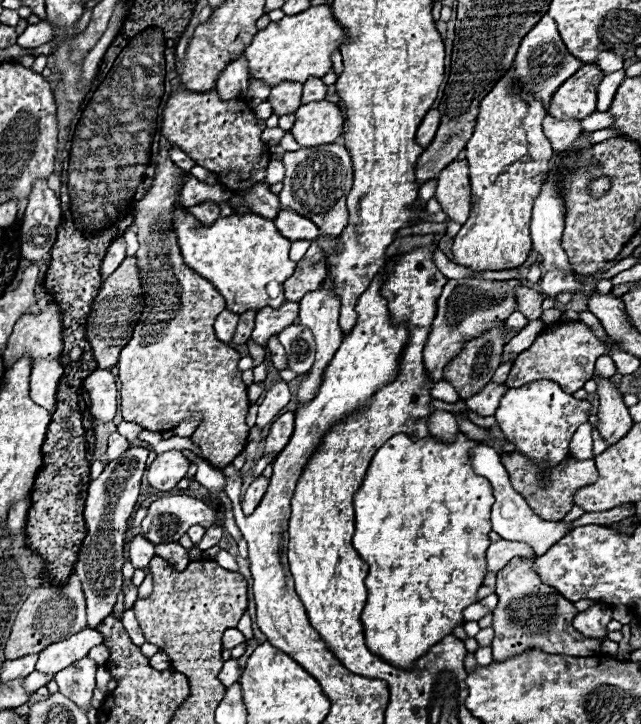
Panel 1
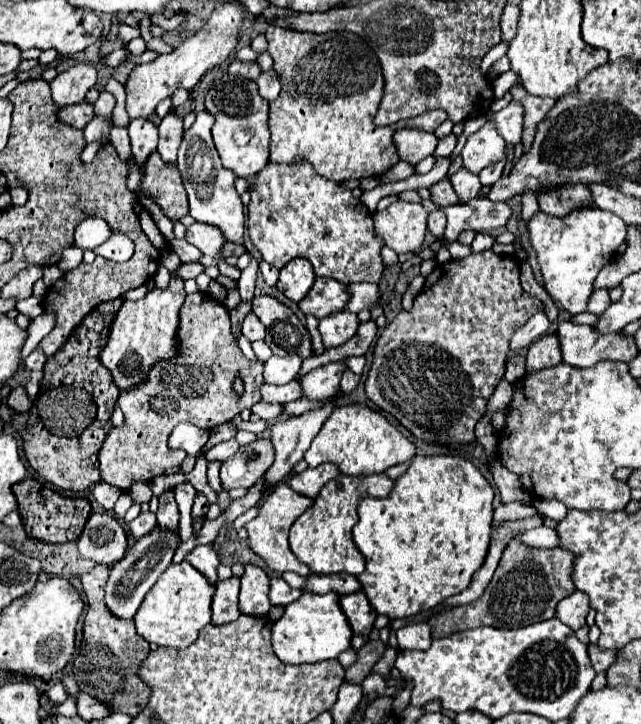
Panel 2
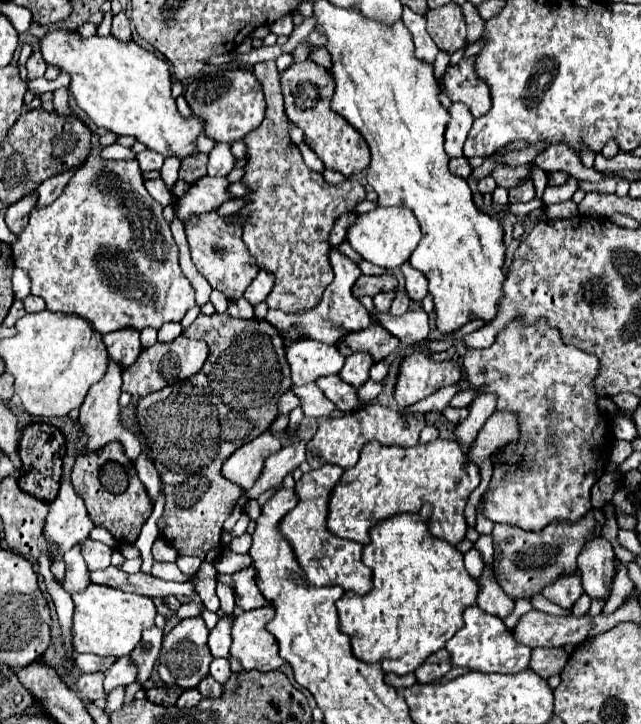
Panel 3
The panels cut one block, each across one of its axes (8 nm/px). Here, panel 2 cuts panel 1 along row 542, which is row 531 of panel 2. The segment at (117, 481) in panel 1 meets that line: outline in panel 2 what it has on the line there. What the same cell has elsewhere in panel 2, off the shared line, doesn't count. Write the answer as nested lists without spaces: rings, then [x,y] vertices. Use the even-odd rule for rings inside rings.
[[[104,512],[90,514],[80,538],[76,540],[80,554],[92,562],[112,566],[128,548],[126,532],[120,522]]]

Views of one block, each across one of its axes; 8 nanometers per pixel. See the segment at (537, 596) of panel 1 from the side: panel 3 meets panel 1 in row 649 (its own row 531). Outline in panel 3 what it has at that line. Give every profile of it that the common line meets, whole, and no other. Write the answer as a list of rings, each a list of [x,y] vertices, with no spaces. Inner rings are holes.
[[[598,508],[588,510],[584,518],[578,522],[562,522],[556,520],[548,524],[544,530],[528,532],[516,526],[508,524],[494,524],[492,536],[494,536],[494,576],[498,584],[504,588],[504,592],[512,598],[530,598],[544,590],[544,586],[552,584],[554,578],[560,578],[564,574],[576,574],[576,556],[580,554],[582,546],[600,536],[600,530],[604,526],[604,512]]]

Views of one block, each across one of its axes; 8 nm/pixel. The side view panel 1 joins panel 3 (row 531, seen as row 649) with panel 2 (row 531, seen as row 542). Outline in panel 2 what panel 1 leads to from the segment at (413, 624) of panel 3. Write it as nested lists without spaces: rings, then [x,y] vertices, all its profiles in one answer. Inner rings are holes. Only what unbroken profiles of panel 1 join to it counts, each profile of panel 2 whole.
[[[414,456],[412,466],[408,468],[408,472],[396,480],[396,486],[392,490],[390,496],[386,498],[364,498],[358,504],[358,524],[354,526],[354,542],[358,546],[358,550],[364,554],[366,558],[366,570],[362,574],[358,574],[358,582],[362,584],[362,592],[366,594],[366,598],[370,600],[372,608],[378,614],[388,616],[390,620],[394,618],[410,618],[416,616],[428,608],[434,608],[436,604],[448,600],[454,594],[460,594],[462,590],[468,588],[472,574],[484,564],[484,558],[488,554],[488,544],[490,544],[490,524],[492,524],[492,498],[494,498],[494,490],[488,484],[488,480],[478,472],[478,468],[474,468],[472,462],[458,458],[458,456]]]

